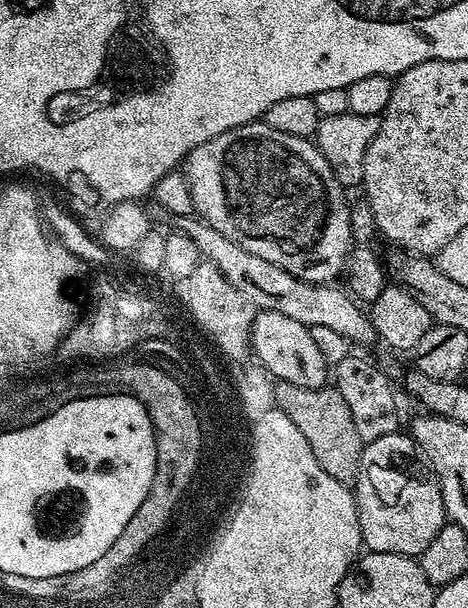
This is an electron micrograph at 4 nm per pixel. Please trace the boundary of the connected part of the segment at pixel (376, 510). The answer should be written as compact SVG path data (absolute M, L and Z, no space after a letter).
M409 433L379 437L379 441L362 446L355 498L361 542L366 552L420 557L447 522L437 477Z

